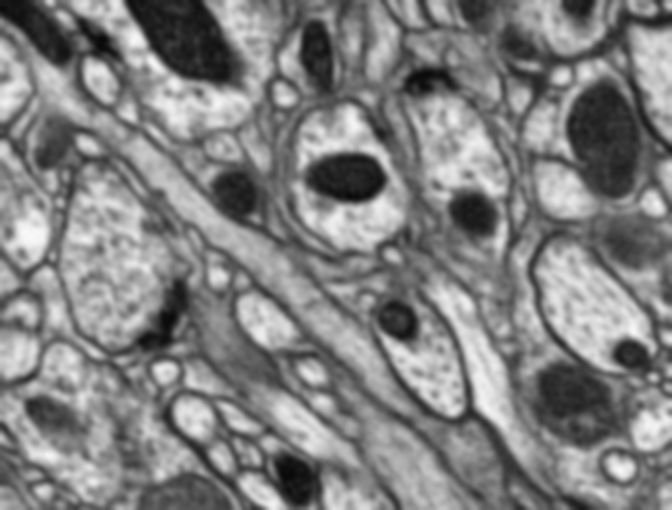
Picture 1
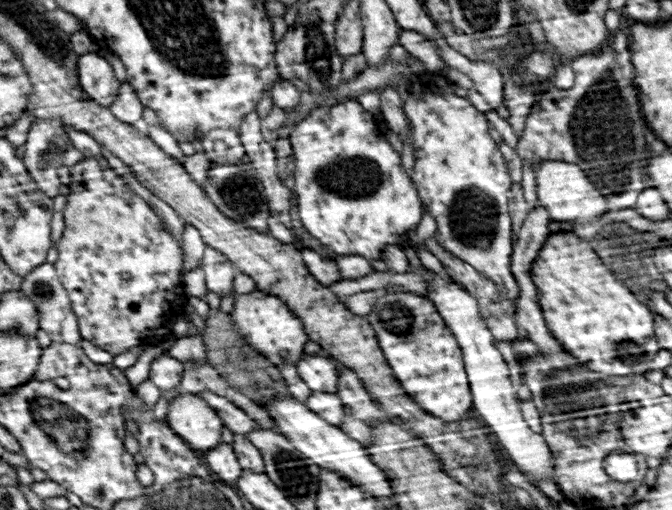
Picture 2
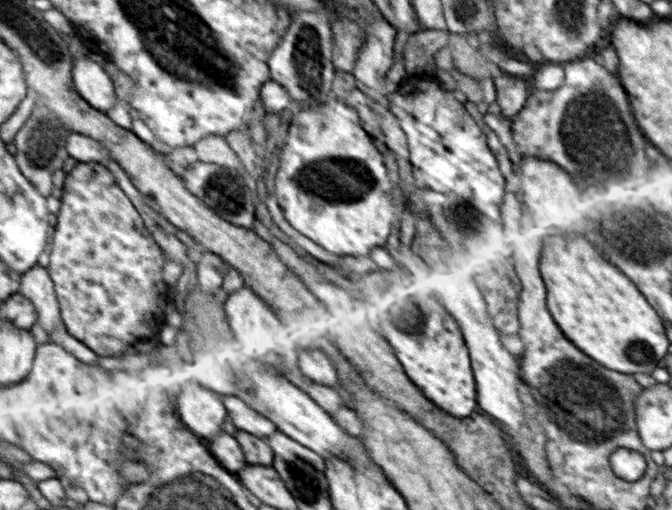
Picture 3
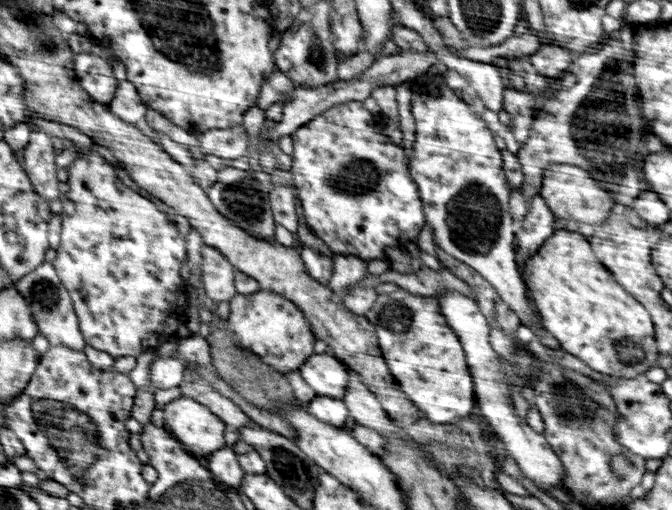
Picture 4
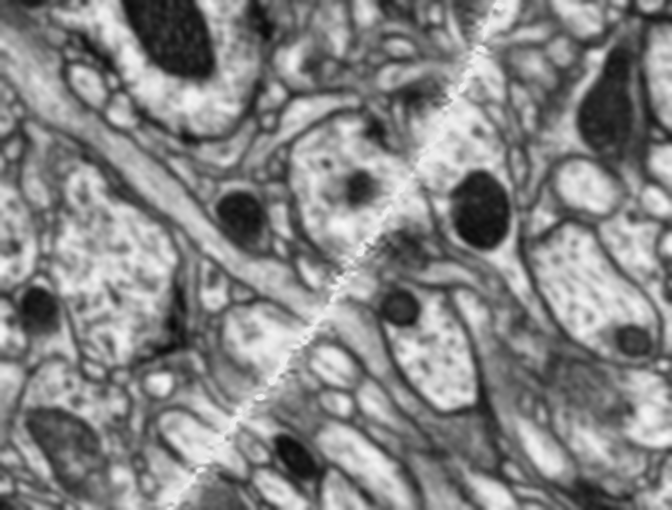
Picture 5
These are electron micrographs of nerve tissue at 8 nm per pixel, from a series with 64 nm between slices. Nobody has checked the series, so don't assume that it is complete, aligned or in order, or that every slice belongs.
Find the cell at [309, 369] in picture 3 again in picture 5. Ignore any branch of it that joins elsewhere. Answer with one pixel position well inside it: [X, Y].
[338, 368]

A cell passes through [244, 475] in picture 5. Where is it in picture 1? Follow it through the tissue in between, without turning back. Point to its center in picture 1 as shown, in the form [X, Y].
[219, 454]

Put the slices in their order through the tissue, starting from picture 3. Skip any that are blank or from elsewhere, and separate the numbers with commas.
3, 1, 2, 4, 5

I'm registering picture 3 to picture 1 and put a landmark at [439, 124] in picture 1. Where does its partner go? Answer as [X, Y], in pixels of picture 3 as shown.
[430, 127]

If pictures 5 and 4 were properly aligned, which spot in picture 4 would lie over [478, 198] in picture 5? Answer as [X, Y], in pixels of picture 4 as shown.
[473, 207]

